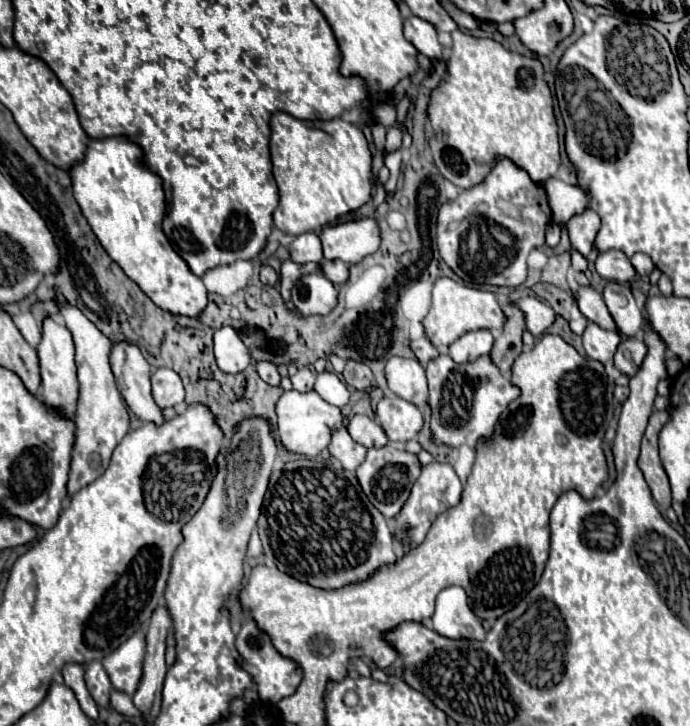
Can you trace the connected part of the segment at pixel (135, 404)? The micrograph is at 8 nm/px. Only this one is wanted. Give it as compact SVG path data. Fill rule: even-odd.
M115 341L111 343L109 363L115 375L117 387L123 399L127 401L129 409L141 421L161 423L163 419L161 409L151 397L151 383L149 383L151 367L141 355L141 349L127 341Z

